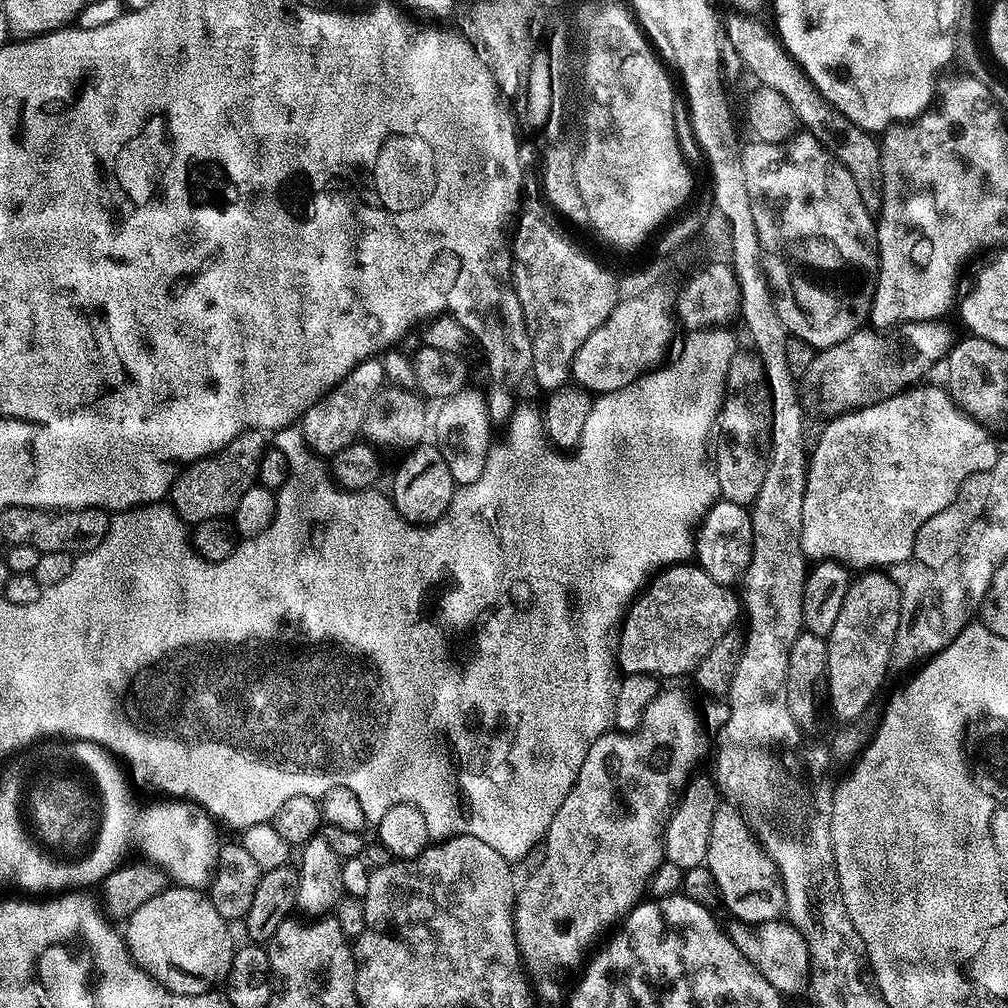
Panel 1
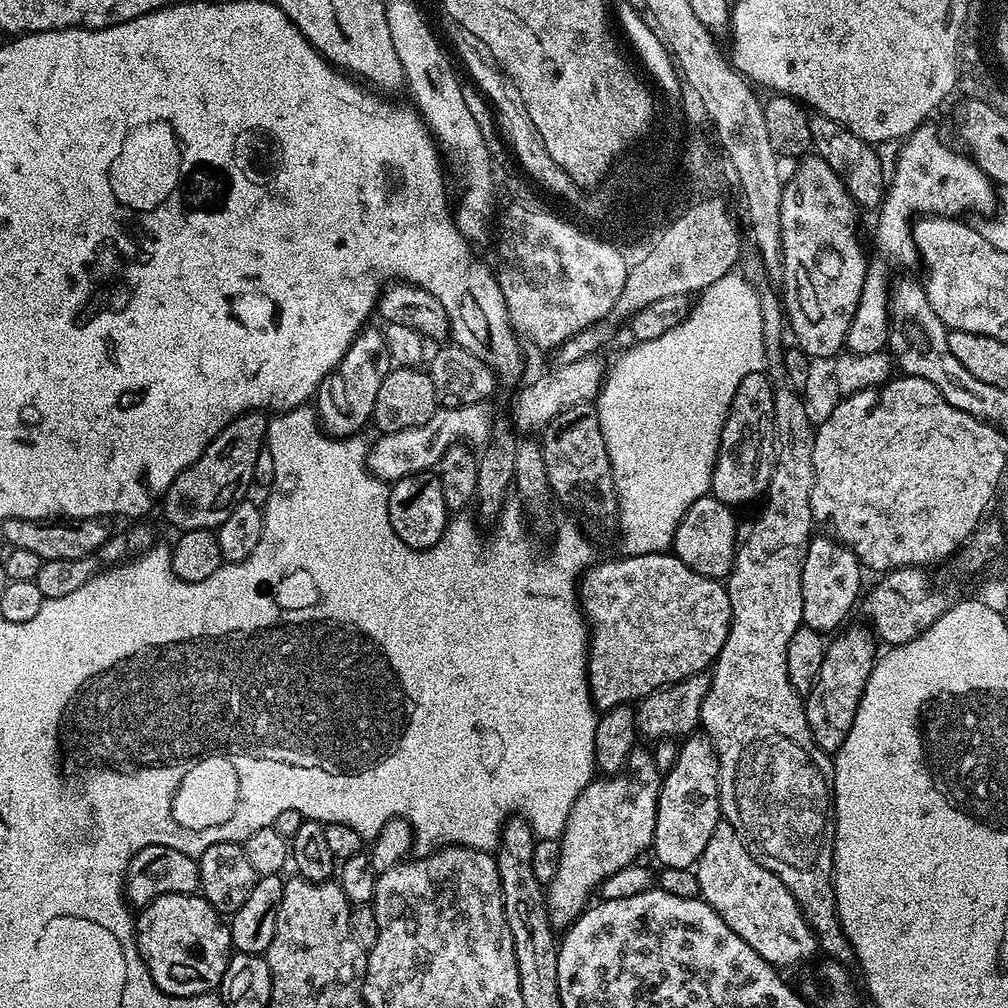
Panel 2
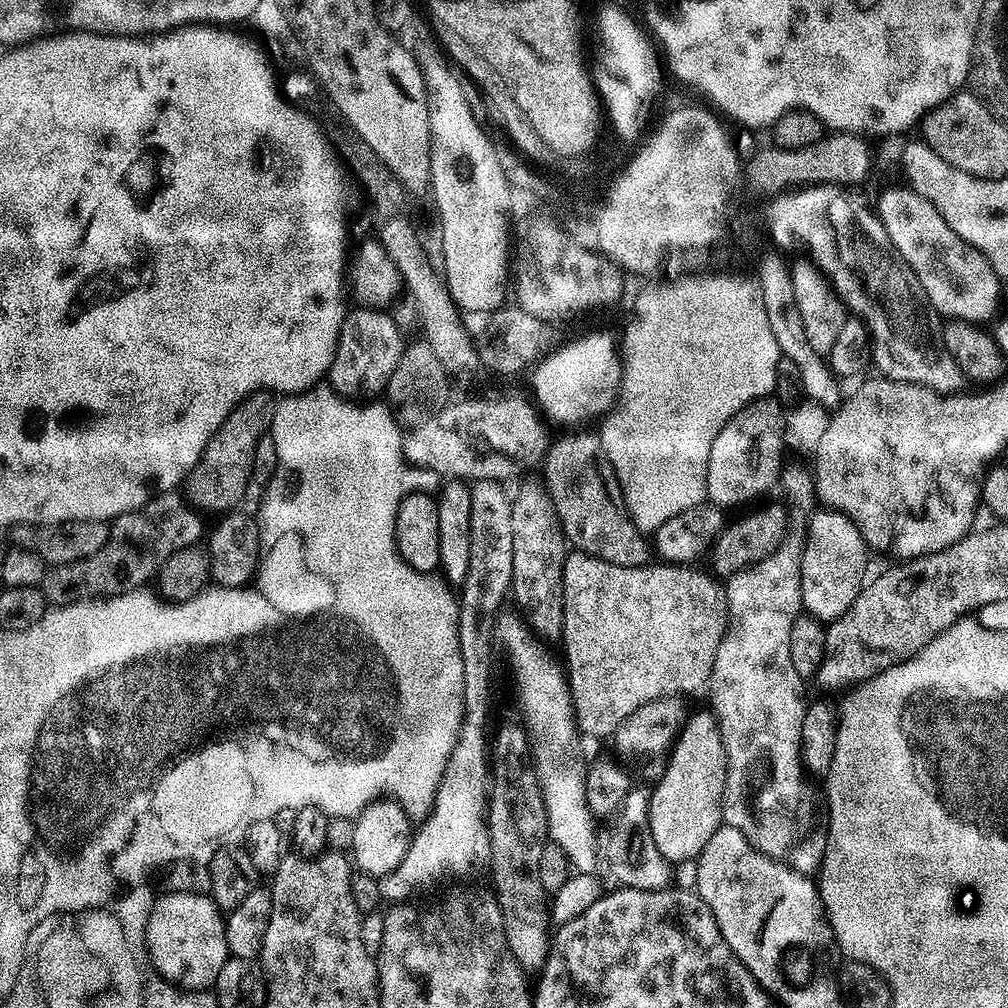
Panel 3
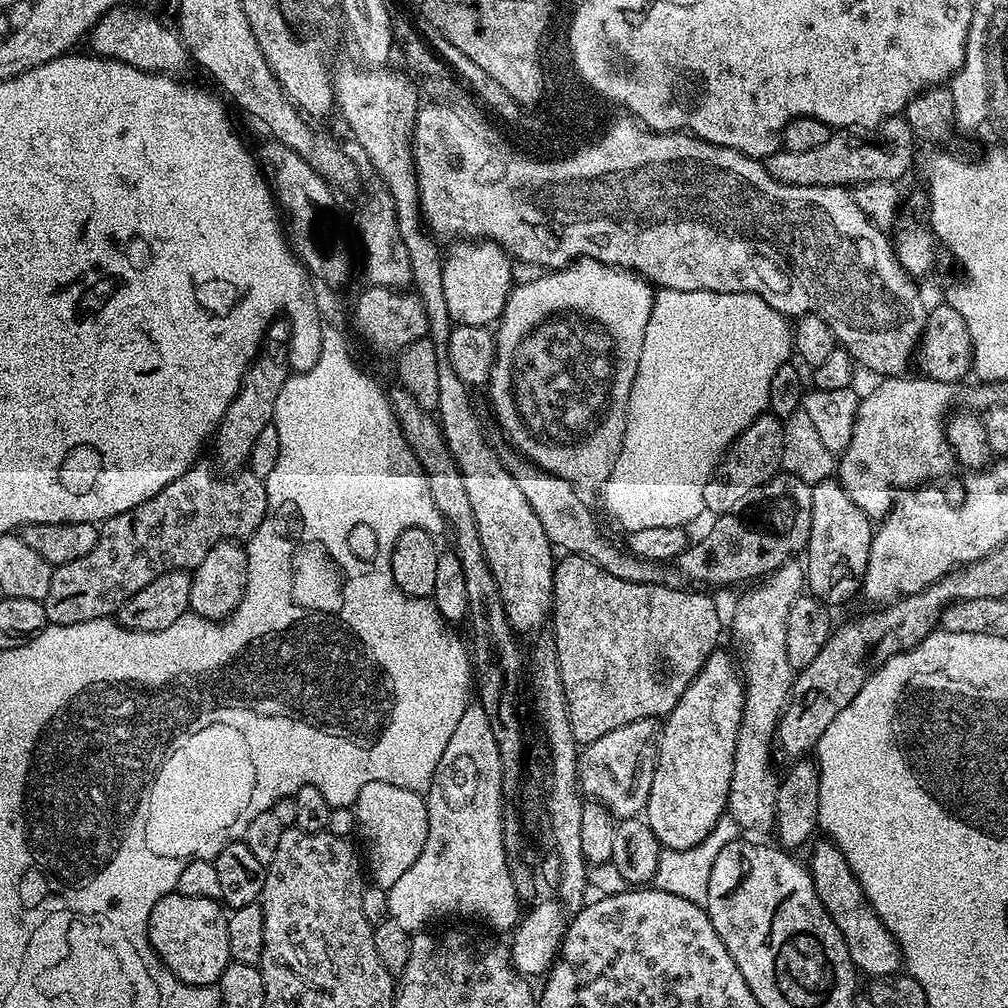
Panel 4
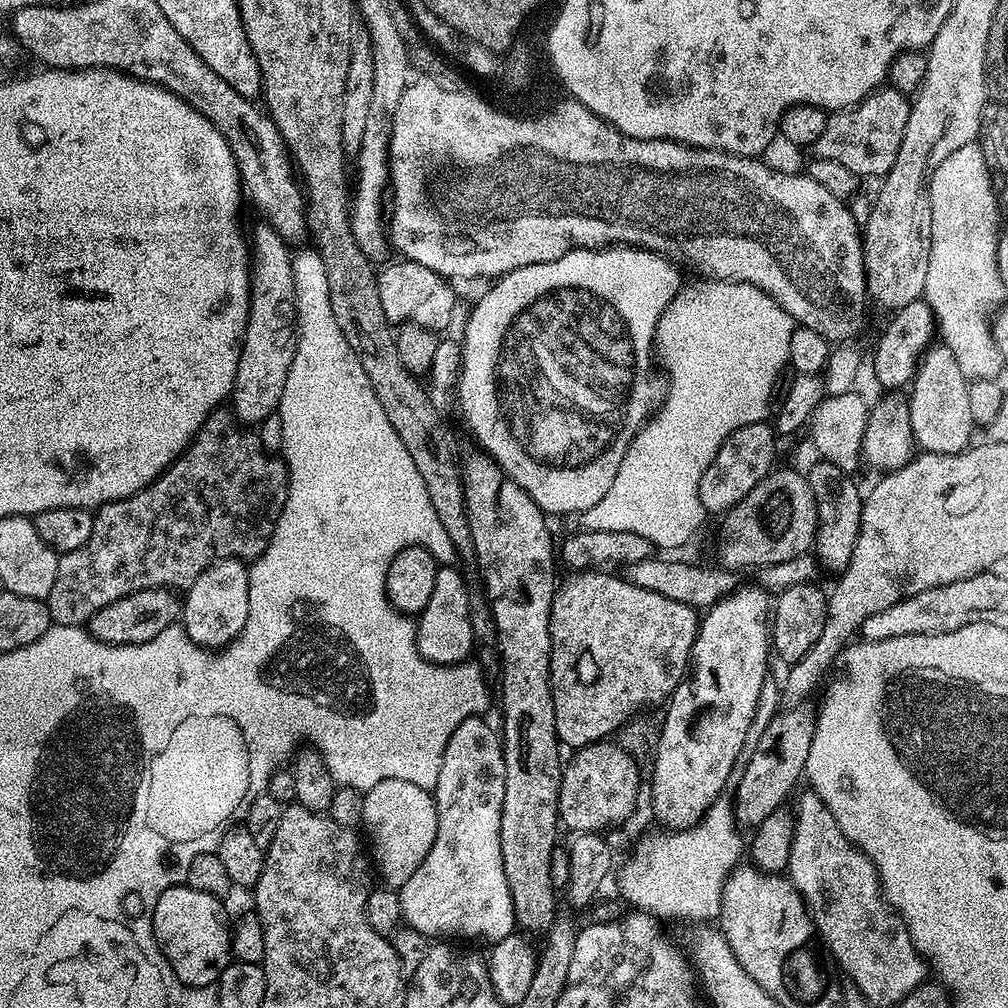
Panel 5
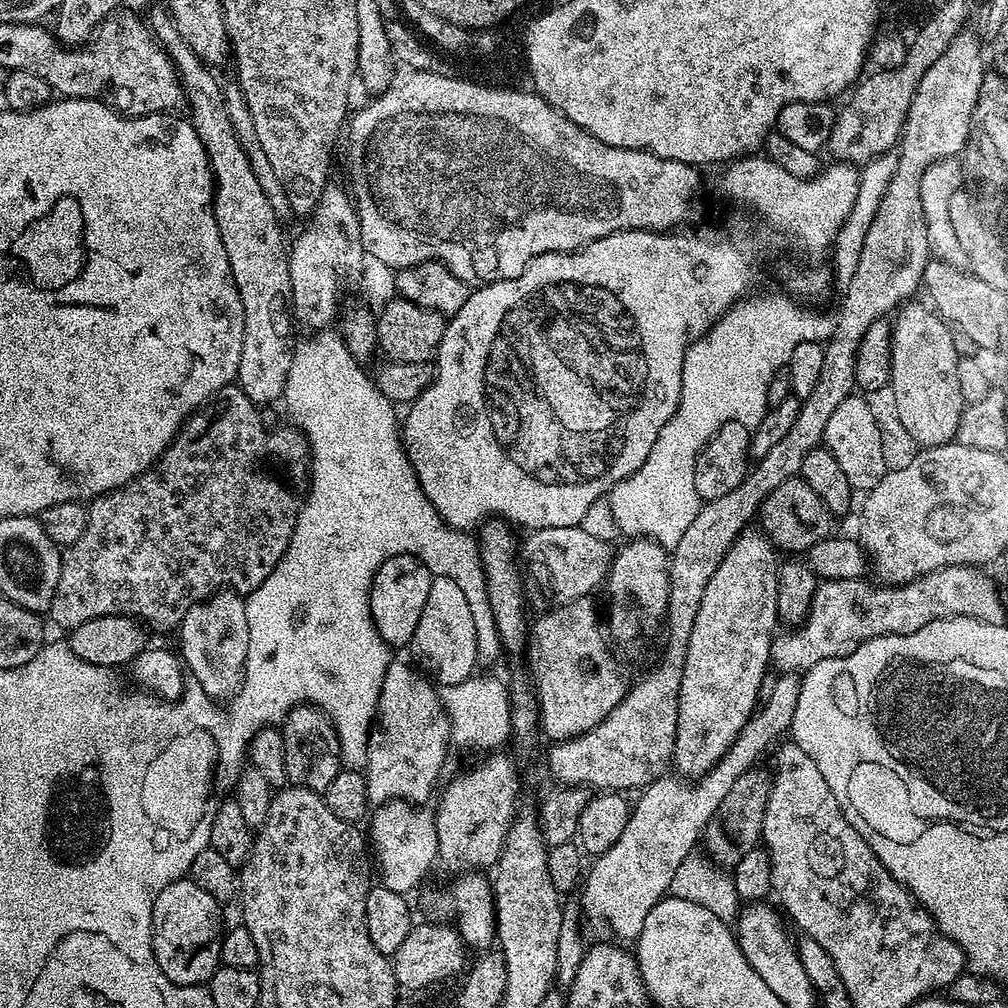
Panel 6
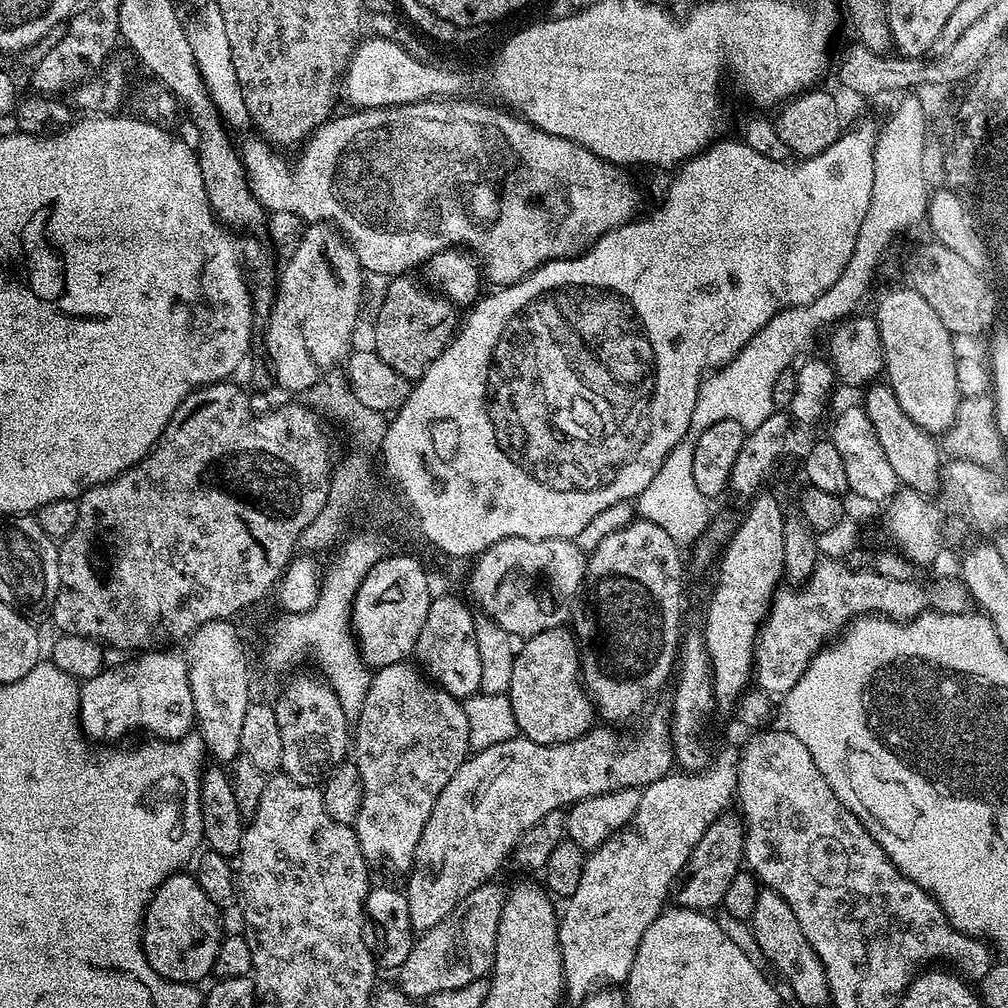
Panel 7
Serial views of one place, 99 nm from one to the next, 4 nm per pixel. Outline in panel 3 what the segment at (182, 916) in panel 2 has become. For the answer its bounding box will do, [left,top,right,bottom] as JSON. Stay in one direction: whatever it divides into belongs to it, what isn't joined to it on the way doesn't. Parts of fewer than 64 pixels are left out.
[144,891,230,989]

